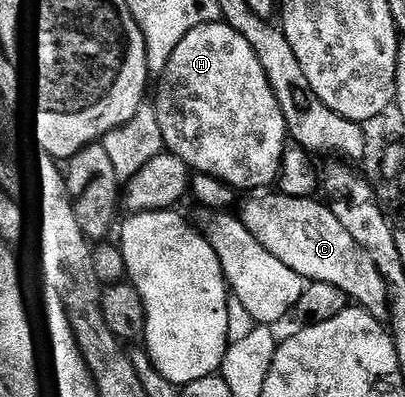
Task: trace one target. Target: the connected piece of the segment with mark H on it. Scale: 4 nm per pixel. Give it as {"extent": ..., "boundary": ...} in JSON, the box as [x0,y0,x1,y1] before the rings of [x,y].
{"extent":[165,23,289,191],"boundary":[[[210,23],[191,30],[167,62],[165,97],[173,101],[173,118],[167,125],[181,144],[179,154],[190,170],[215,176],[233,189],[265,191],[278,184],[287,142],[289,124],[268,71],[251,42],[224,23]]]}

